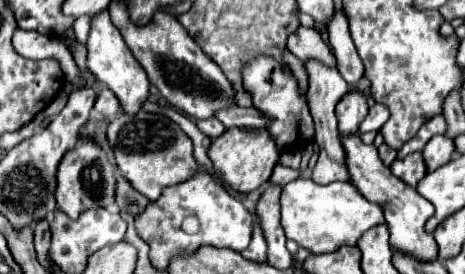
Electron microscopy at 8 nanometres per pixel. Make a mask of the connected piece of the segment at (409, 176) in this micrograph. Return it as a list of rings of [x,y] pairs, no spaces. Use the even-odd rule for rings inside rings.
[[[418,151],[418,153],[412,153],[412,155],[408,155],[408,157],[404,157],[404,159],[400,159],[400,161],[394,161],[392,165],[390,165],[390,169],[392,169],[392,173],[398,177],[398,179],[402,179],[406,185],[410,185],[410,187],[416,187],[418,185],[418,181],[426,175],[426,163],[424,163],[424,157],[422,157],[422,153]]]

